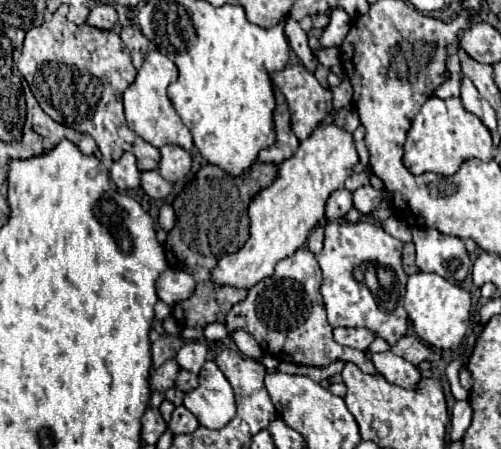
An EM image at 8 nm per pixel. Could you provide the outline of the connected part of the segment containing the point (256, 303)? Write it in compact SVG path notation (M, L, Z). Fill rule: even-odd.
M297 249L291 257L277 263L275 273L249 289L245 301L237 303L227 313L227 329L249 331L263 353L273 355L279 361L291 361L297 365L325 367L337 359L355 363L365 373L377 373L373 363L363 351L341 347L333 339L333 327L325 319L325 303L321 303L321 267L317 257L307 249Z

